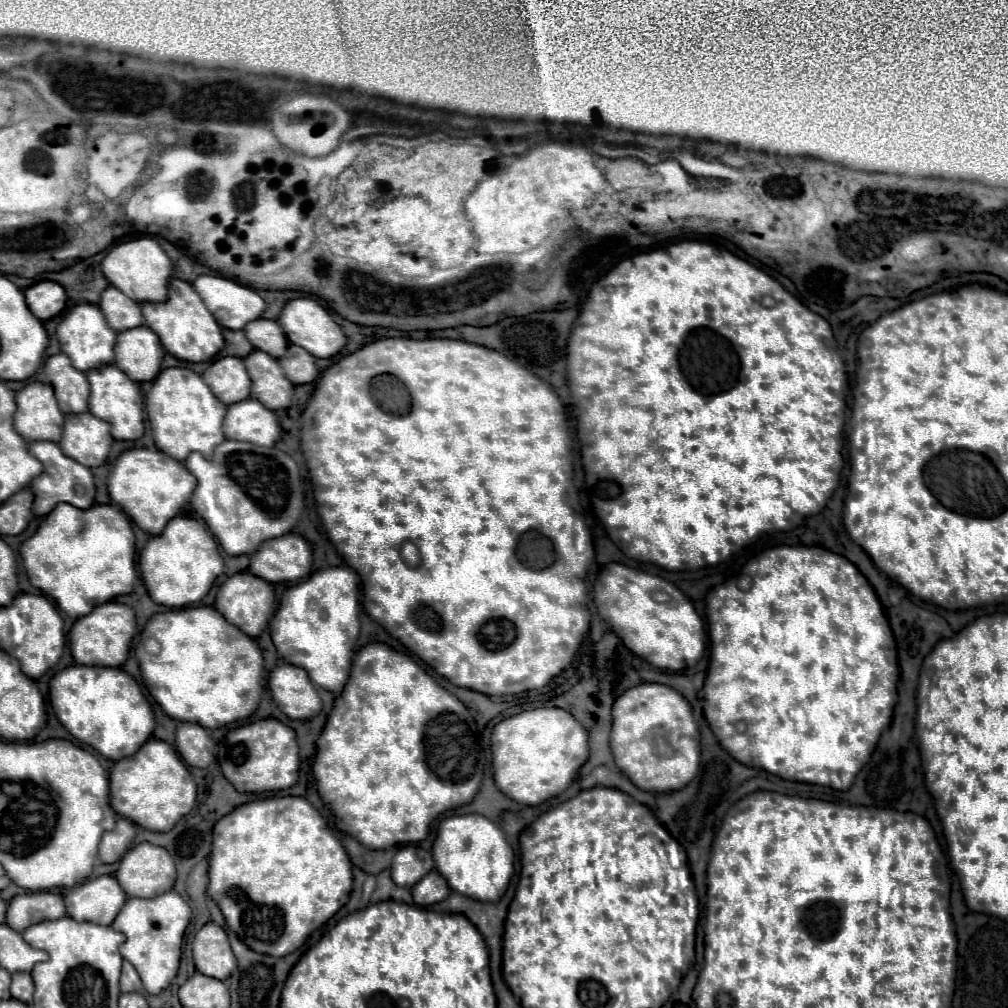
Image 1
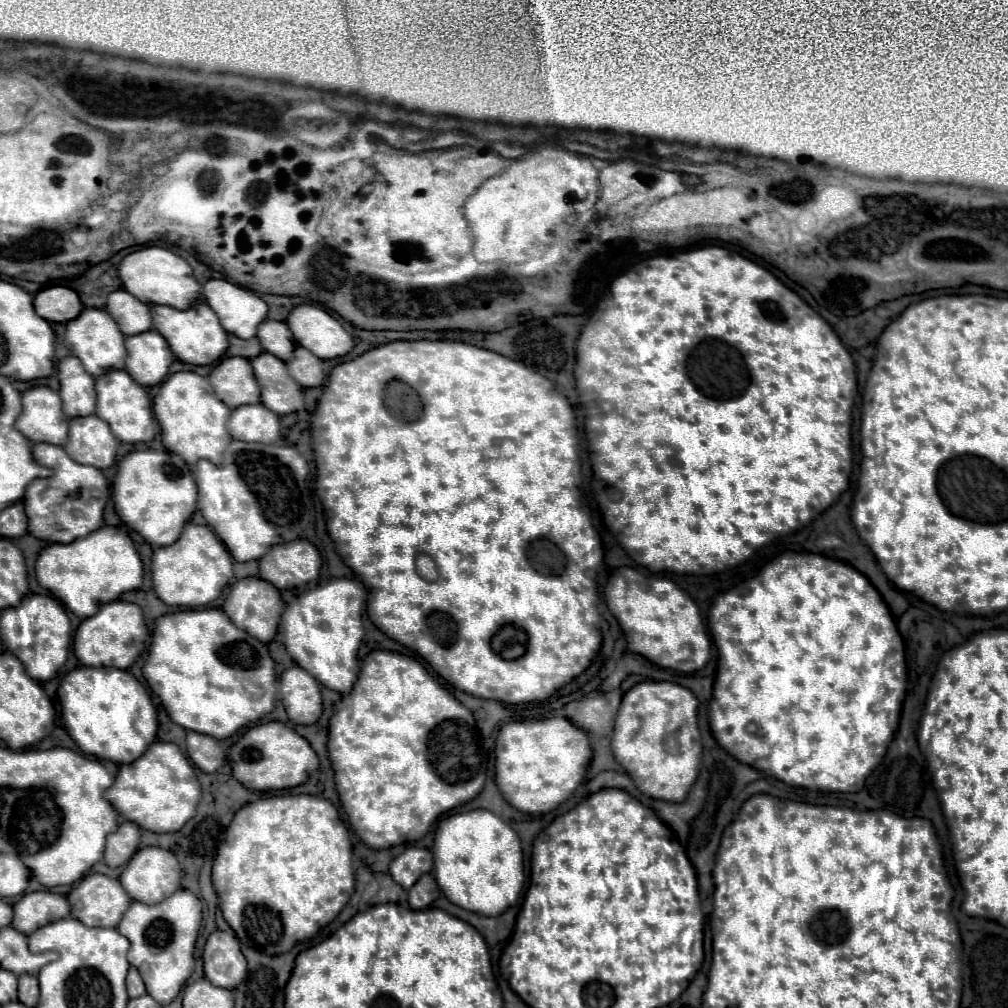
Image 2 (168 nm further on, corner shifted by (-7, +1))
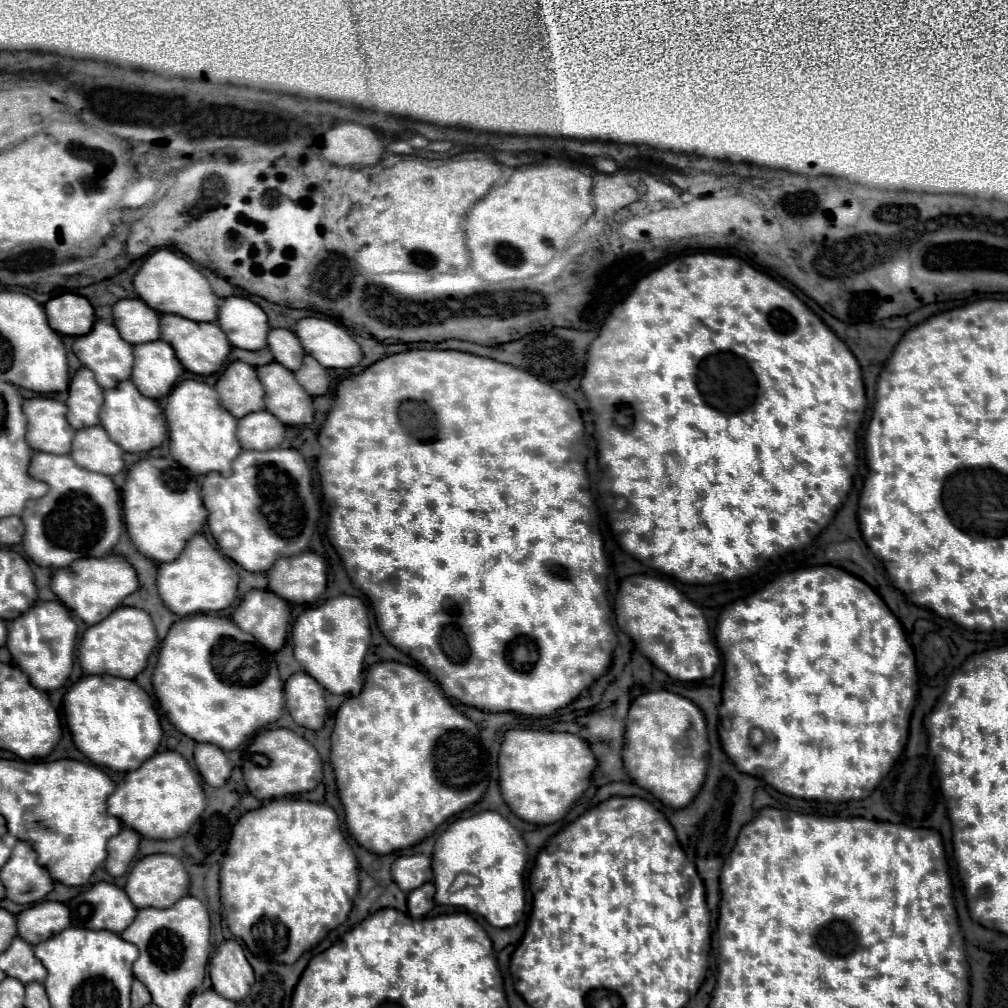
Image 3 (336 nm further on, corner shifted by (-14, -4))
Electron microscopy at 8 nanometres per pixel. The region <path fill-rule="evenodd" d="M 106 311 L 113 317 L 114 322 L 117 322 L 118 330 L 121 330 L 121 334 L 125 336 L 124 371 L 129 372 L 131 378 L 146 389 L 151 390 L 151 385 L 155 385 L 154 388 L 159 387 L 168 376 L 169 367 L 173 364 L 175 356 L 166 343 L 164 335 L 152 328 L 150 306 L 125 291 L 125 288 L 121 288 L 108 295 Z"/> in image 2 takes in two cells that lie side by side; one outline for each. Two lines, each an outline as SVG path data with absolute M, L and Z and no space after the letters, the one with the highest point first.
M125 288L108 295L106 311L117 322L123 336L137 335L152 329L150 306L125 291Z
M152 328L137 335L125 336L125 348L124 371L146 389L151 390L151 385L159 387L175 360L164 335Z

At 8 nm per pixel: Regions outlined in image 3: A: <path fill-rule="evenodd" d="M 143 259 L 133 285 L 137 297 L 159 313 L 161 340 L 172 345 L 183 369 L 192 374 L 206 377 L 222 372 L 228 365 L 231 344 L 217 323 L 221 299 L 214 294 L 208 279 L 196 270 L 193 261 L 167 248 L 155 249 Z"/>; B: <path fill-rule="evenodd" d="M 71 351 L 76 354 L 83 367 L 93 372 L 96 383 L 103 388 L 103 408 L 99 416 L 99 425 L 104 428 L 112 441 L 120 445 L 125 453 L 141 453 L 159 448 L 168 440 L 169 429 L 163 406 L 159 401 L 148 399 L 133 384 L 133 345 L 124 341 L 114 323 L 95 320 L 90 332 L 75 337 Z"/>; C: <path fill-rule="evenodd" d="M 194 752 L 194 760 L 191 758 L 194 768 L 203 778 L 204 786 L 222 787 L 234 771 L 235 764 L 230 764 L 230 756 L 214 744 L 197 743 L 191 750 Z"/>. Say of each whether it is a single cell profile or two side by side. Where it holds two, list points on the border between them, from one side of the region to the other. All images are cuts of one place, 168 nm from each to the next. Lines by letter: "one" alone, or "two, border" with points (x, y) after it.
A: two, border (160, 315), (162, 313), (173, 313), (196, 321), (214, 321), (216, 323)
B: two, border (130, 379), (121, 380), (113, 387), (103, 389)
C: one

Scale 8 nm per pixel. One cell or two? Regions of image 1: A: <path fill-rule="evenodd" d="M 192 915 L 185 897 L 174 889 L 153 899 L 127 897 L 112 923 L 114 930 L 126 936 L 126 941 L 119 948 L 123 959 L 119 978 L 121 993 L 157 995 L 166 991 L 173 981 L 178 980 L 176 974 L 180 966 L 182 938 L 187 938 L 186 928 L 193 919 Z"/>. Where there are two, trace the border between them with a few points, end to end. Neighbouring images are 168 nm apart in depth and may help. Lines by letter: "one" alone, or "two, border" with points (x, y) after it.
A: two, border (123, 960), (126, 959), (133, 966), (141, 980), (144, 992)

